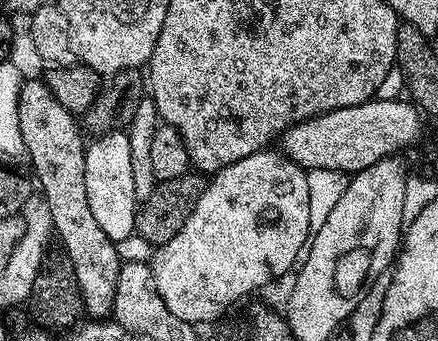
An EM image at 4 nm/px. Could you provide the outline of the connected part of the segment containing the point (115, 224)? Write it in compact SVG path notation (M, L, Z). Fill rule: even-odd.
M106 132L95 138L86 148L85 184L88 203L100 229L110 240L118 242L135 232L138 202L134 195L130 143L125 132ZM94 142L94 143L93 143Z

